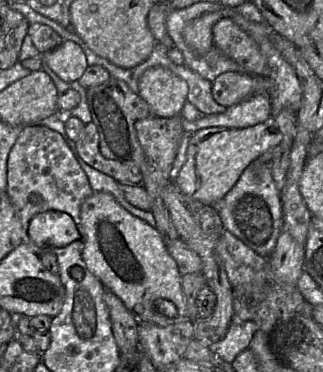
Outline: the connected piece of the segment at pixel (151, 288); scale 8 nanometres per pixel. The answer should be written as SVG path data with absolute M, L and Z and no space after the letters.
M93 192L84 199L80 208L80 219L82 259L87 268L105 289L127 304L127 308L139 322L167 326L188 320L186 300L181 286L181 274L176 262L167 251L164 237L155 227L129 213L111 194L104 192Z

